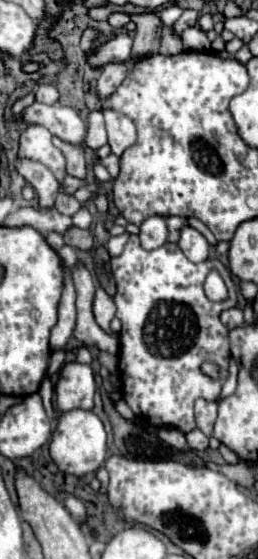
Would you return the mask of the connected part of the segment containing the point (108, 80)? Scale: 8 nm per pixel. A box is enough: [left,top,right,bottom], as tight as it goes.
[95,63,129,101]

